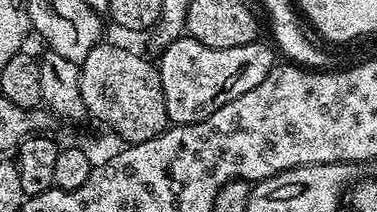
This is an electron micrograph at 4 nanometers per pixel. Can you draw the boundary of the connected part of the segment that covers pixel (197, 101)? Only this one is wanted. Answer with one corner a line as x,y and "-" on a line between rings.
182,36
160,51
159,69
163,84
163,100
167,104
170,123
186,126
192,122
201,122
219,108
223,108
223,104
231,104
231,100
243,96
243,92
251,92
255,84
263,84
263,80
272,72
275,65
275,50
269,42
268,44
264,40
258,40
251,44
243,44
239,48
207,48
207,44
199,44
199,40

